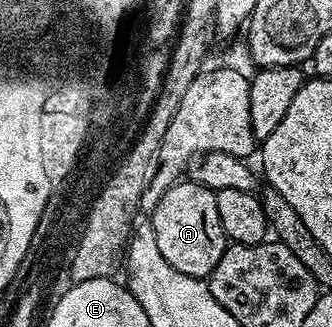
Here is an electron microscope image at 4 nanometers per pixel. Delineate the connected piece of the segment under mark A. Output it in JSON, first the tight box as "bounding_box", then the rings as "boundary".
{"bounding_box":[149,179,229,279],"boundary":[[[183,179],[173,187],[169,187],[169,191],[165,191],[165,195],[161,195],[157,207],[150,210],[149,213],[157,251],[161,251],[161,255],[173,268],[190,277],[200,279],[210,277],[213,267],[217,267],[221,255],[229,244],[227,232],[221,227],[221,215],[217,215],[217,199],[215,195],[214,189],[206,189],[198,185],[196,181]]]}

